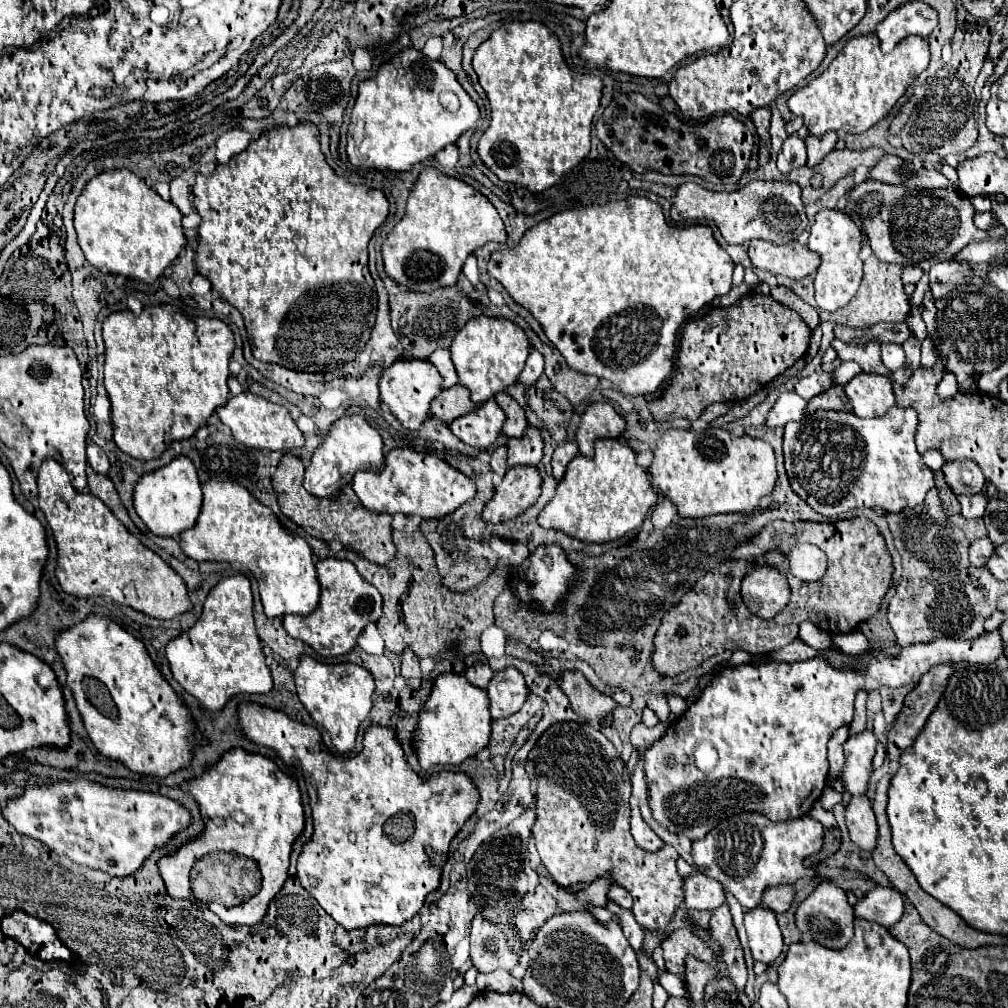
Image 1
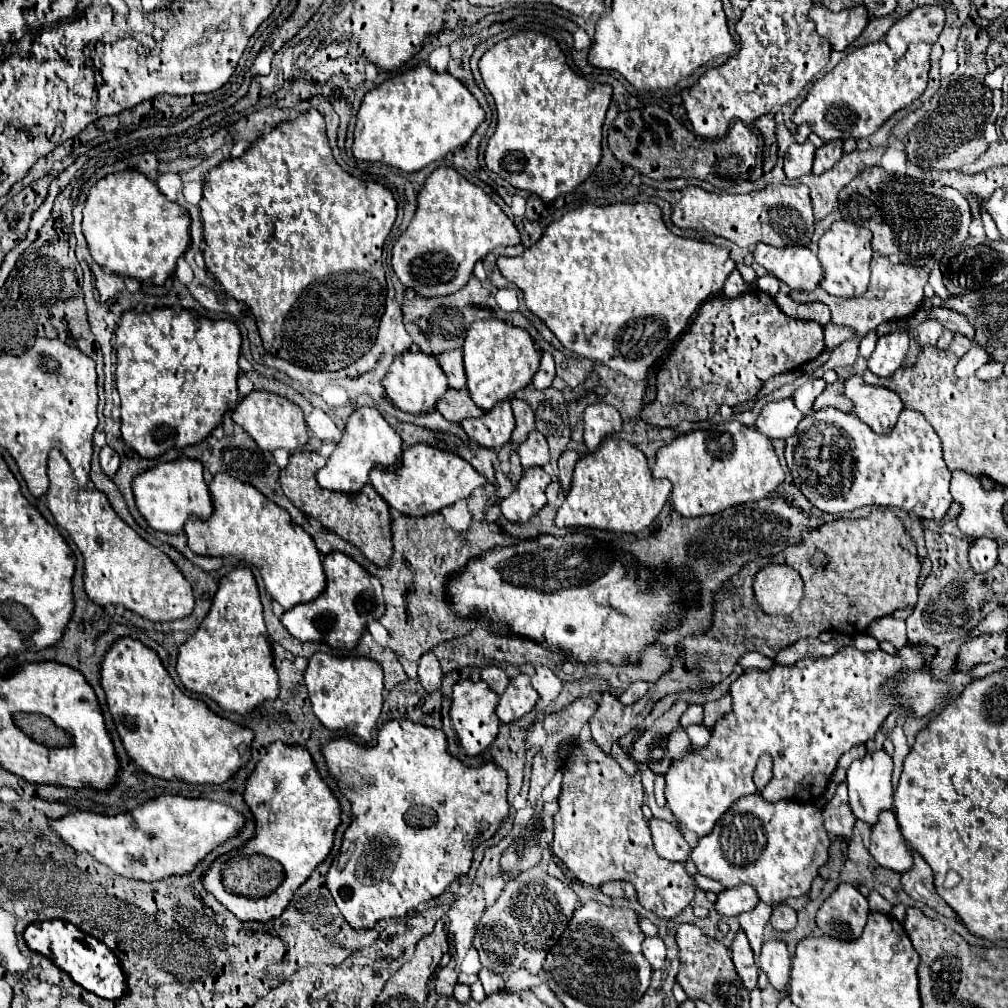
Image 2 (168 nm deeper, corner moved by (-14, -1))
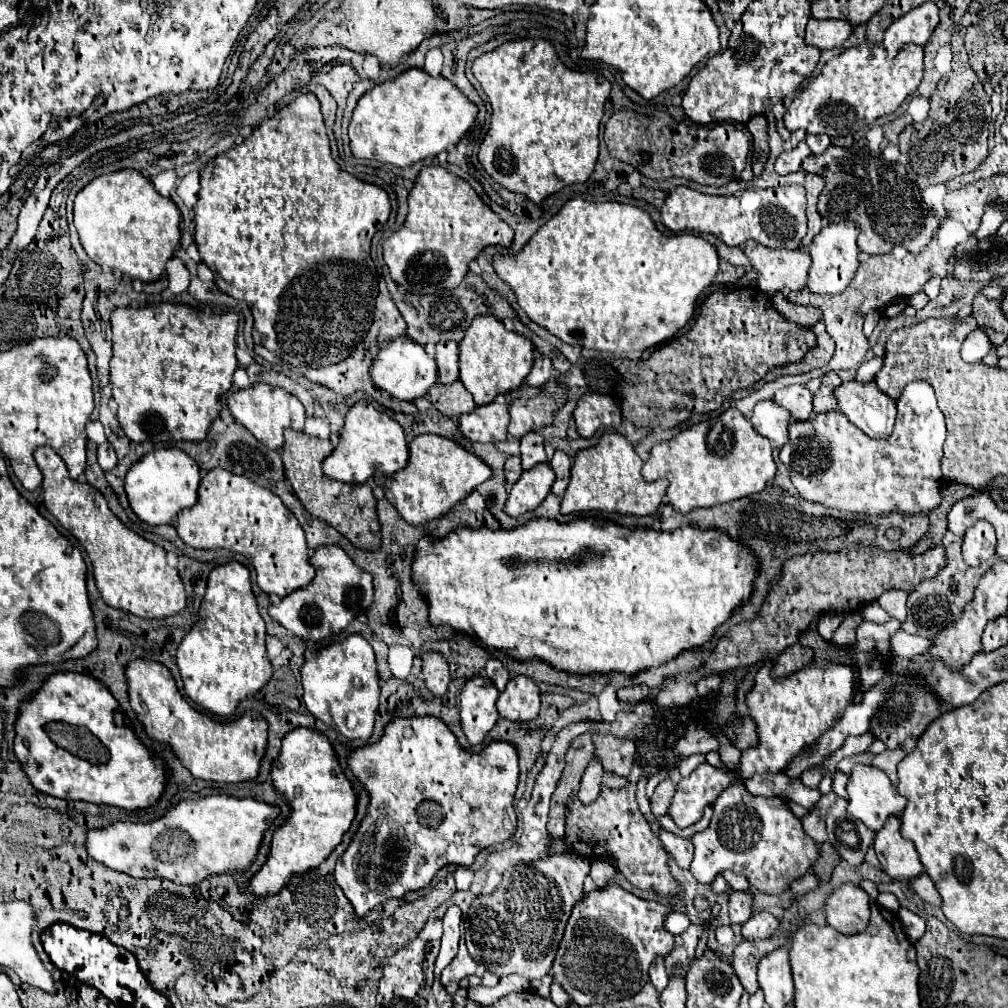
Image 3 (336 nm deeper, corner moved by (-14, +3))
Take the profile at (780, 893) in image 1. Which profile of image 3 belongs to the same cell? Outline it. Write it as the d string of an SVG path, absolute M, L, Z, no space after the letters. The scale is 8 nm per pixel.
M761 911L761 913L755 913L745 925L743 925L743 937L745 939L769 939L777 929L779 929L781 921L767 913L767 911Z

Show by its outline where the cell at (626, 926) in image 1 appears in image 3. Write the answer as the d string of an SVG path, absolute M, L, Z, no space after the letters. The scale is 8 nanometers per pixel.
M655 957L653 963L651 963L651 969L649 969L649 977L651 977L651 983L663 991L667 981L669 981L669 975L667 975L667 969L665 969L665 963L663 963L663 957Z

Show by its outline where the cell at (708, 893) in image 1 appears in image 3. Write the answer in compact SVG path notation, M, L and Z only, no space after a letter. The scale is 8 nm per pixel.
M731 891L729 893L729 917L733 923L743 925L753 913L753 893L751 891Z

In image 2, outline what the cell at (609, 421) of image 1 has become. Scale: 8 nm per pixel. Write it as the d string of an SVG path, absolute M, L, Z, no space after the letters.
M591 403L583 411L583 439L587 449L593 453L599 443L611 435L621 431L621 415L613 405L607 403Z

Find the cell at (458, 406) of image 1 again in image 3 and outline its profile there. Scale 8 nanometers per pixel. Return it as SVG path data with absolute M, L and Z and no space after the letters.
M455 381L451 385L443 385L443 383L433 385L429 389L429 399L439 413L443 413L451 419L457 419L463 413L469 413L471 409L475 409L471 393L459 381Z

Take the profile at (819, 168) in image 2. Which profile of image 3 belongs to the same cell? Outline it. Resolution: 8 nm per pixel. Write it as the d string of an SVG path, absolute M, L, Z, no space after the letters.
M829 145L825 153L807 157L801 167L825 177L827 185L819 197L817 209L821 217L827 217L831 223L839 223L845 219L855 221L861 227L859 249L863 253L891 253L895 245L903 245L909 253L917 255L931 243L935 233L949 217L937 217L927 211L925 203L921 201L921 189L915 181L907 179L903 165L885 163L881 153L875 153L875 156L859 151L847 153L845 147Z

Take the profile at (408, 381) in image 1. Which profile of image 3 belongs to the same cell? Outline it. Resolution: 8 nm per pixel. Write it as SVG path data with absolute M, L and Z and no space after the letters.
M401 337L387 343L379 351L379 355L371 365L371 379L379 389L385 389L387 393L391 393L391 397L399 401L415 401L417 397L427 395L427 391L437 383L439 371L437 371L435 359L429 357L419 343L407 337Z

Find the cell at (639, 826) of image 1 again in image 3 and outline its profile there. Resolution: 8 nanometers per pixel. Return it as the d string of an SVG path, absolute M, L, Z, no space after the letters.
M661 829L661 831L659 831L659 841L663 843L665 851L675 859L675 863L677 863L681 869L689 869L691 859L693 859L693 849L691 849L691 841L689 841L689 839L677 837L675 833Z

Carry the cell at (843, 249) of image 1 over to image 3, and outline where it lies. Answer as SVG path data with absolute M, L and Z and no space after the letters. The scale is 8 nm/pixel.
M843 221L843 223L833 223L823 227L811 241L809 245L809 255L813 259L811 269L809 269L809 277L807 277L807 289L811 289L811 293L819 293L819 295L835 295L835 293L843 293L847 289L847 285L855 279L857 269L859 269L859 245L857 245L857 237L859 237L861 229L859 225L855 225L853 221Z

